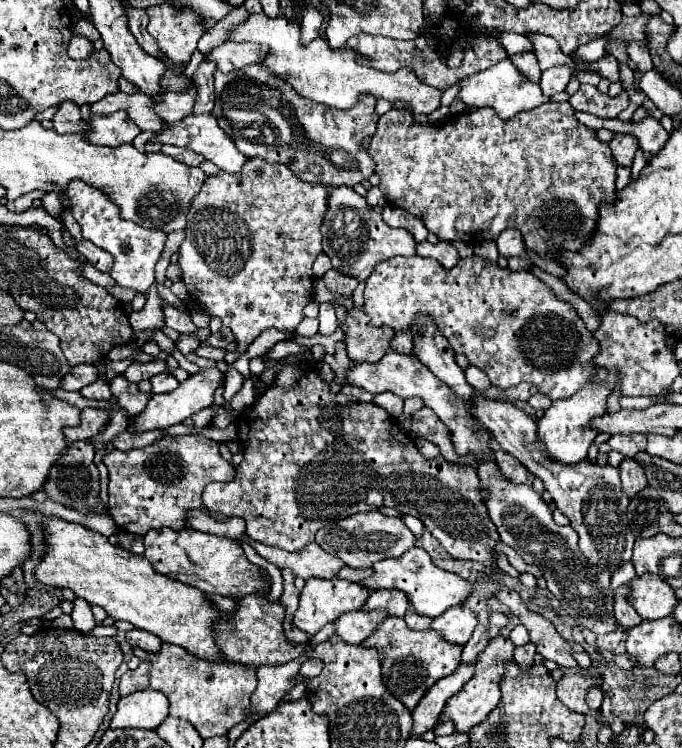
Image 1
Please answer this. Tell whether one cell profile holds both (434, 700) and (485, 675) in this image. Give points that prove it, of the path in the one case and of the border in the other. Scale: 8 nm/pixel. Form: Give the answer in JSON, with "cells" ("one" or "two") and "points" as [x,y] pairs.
{"cells":"two","points":[[440,720],[439,717],[446,700],[457,694],[465,686],[465,683],[469,682],[470,678],[473,678],[475,665]]}

